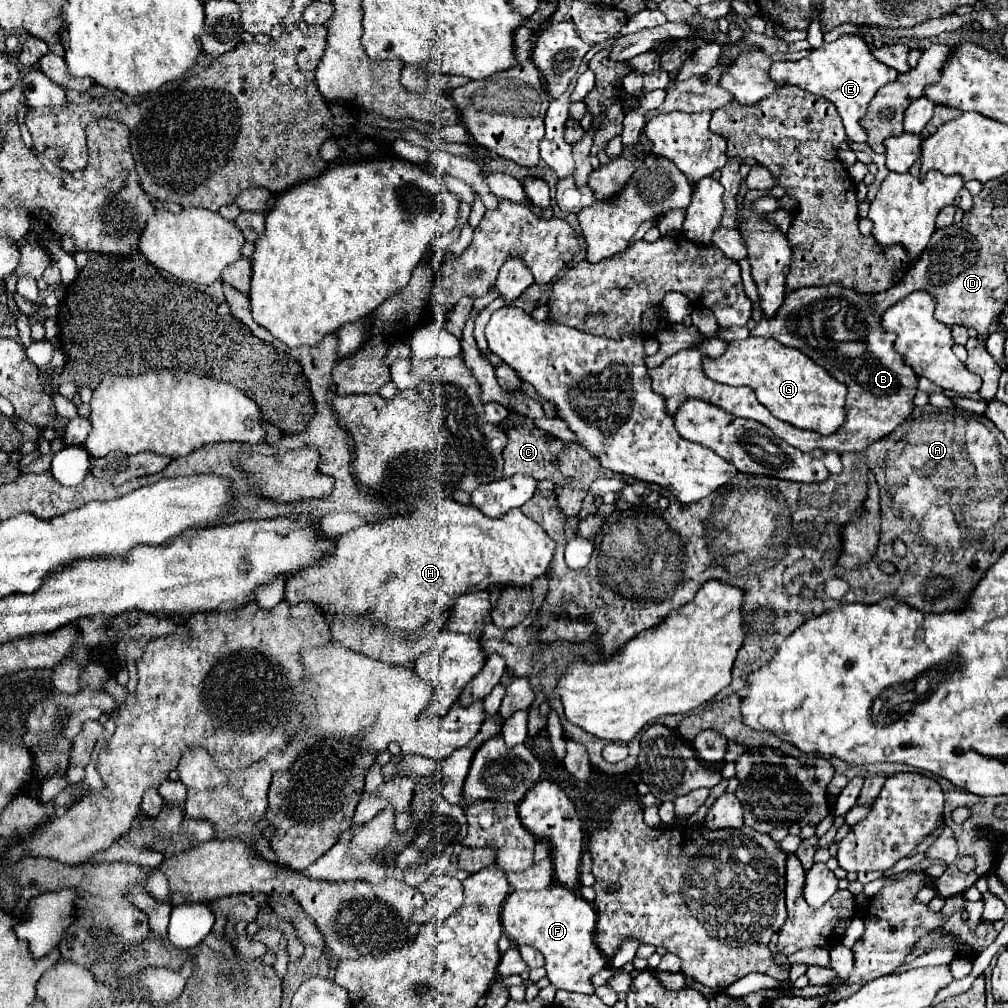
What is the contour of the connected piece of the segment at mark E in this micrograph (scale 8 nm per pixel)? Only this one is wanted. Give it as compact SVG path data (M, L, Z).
M843 35L833 43L823 43L817 49L811 49L807 57L801 61L777 61L771 65L769 77L777 85L797 85L813 95L819 95L835 105L843 119L843 127L849 141L865 143L867 135L859 125L859 119L865 115L869 101L873 99L875 91L891 81L897 79L897 71L879 63L867 43L857 35Z

